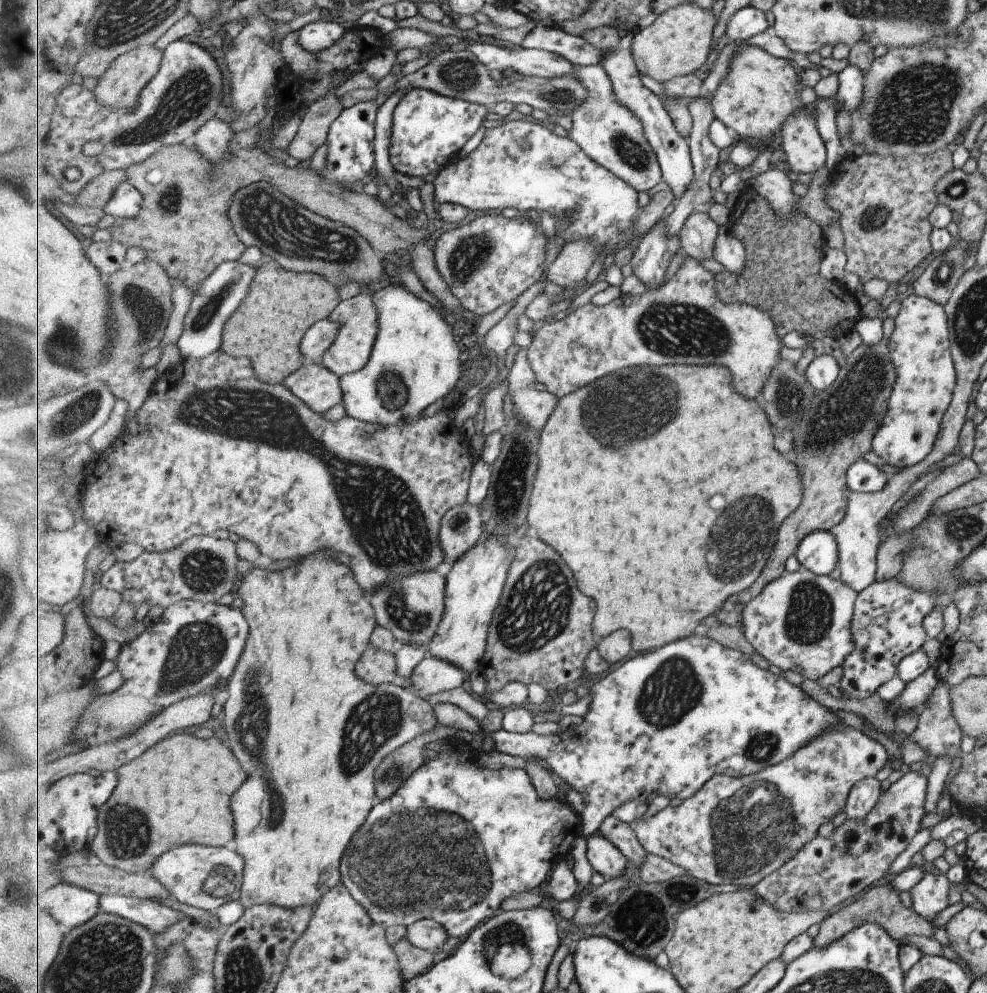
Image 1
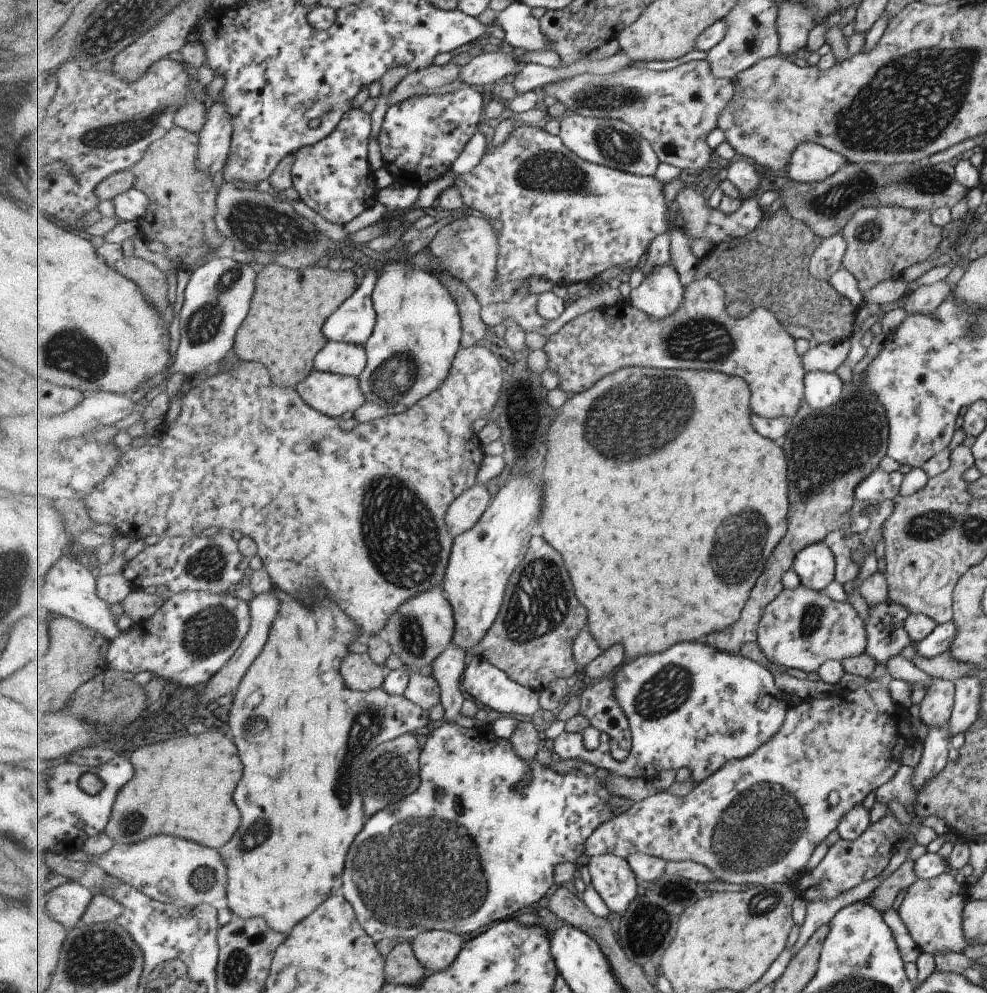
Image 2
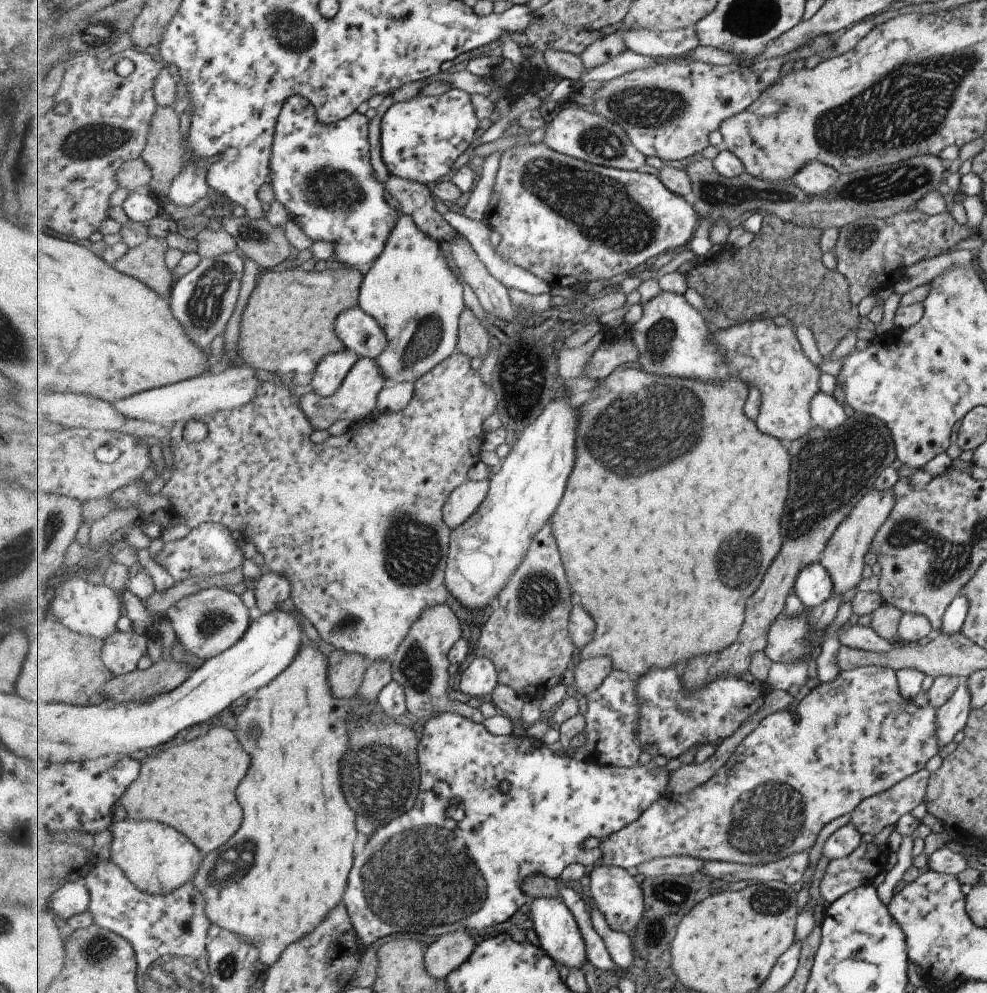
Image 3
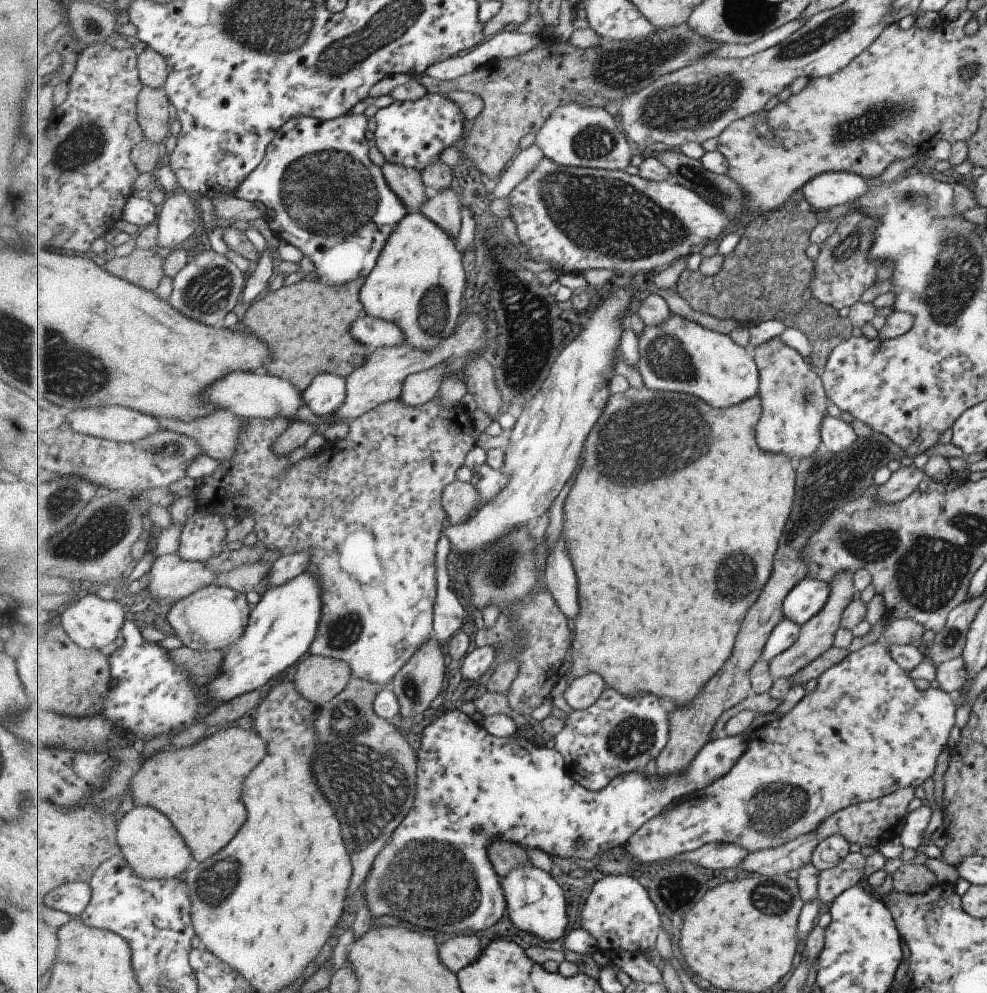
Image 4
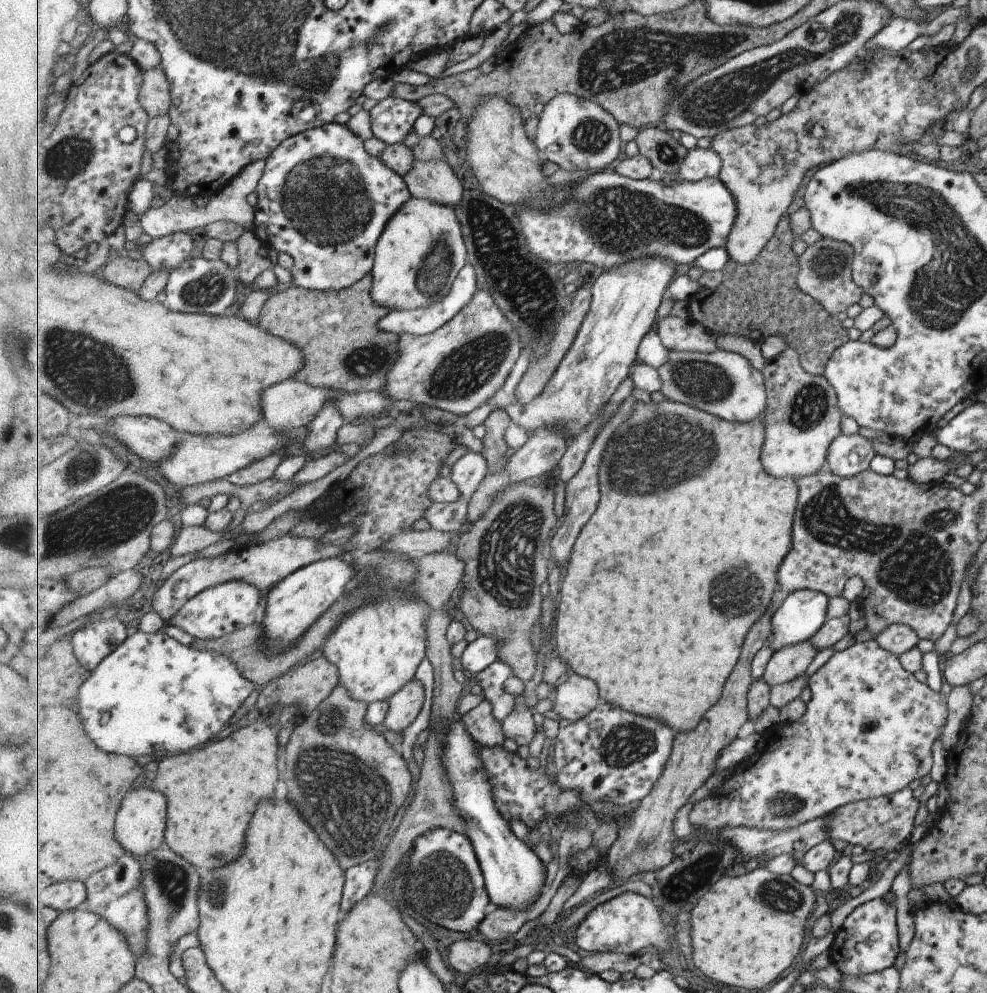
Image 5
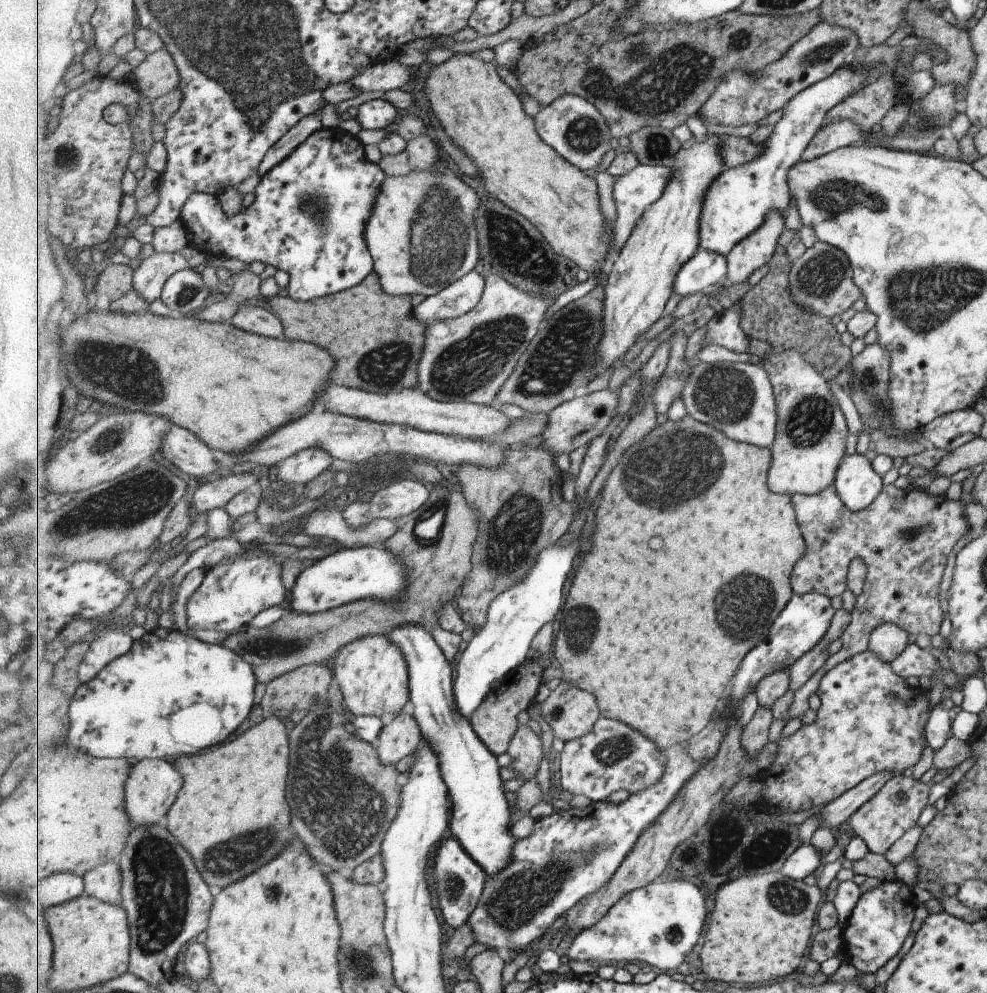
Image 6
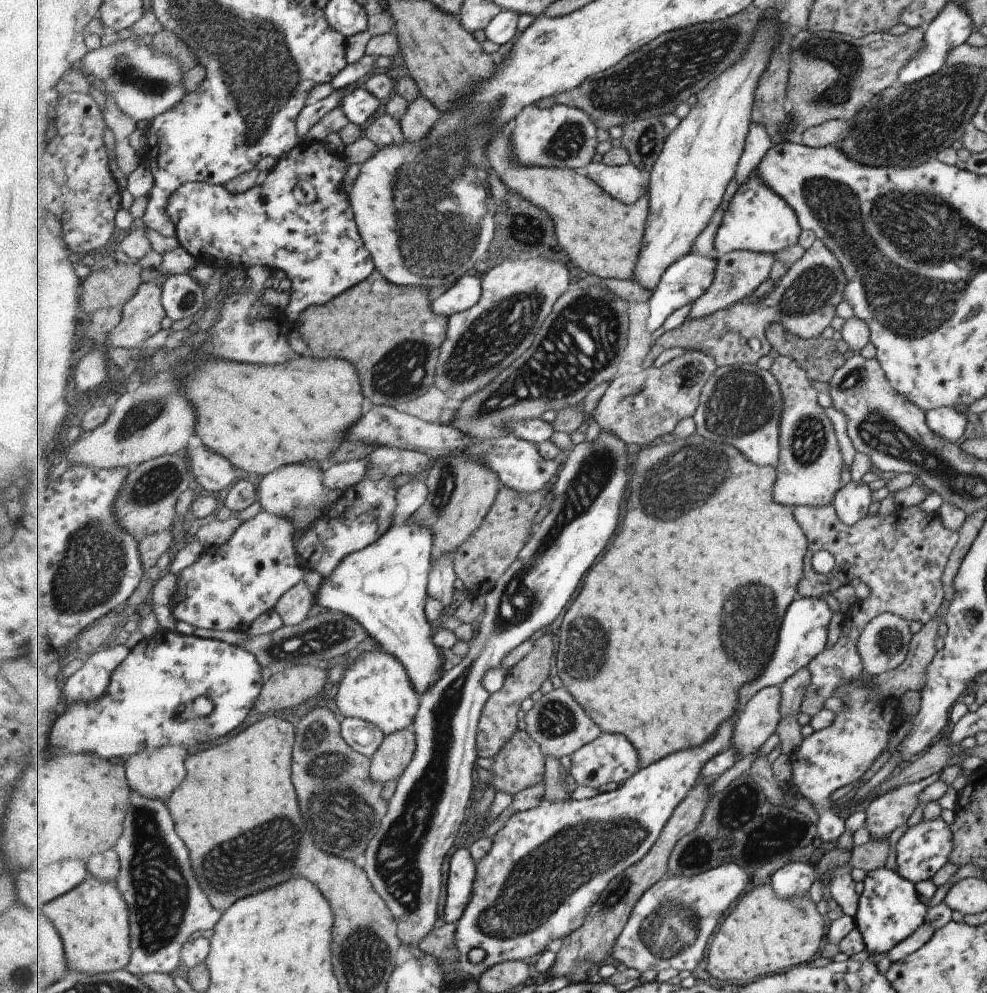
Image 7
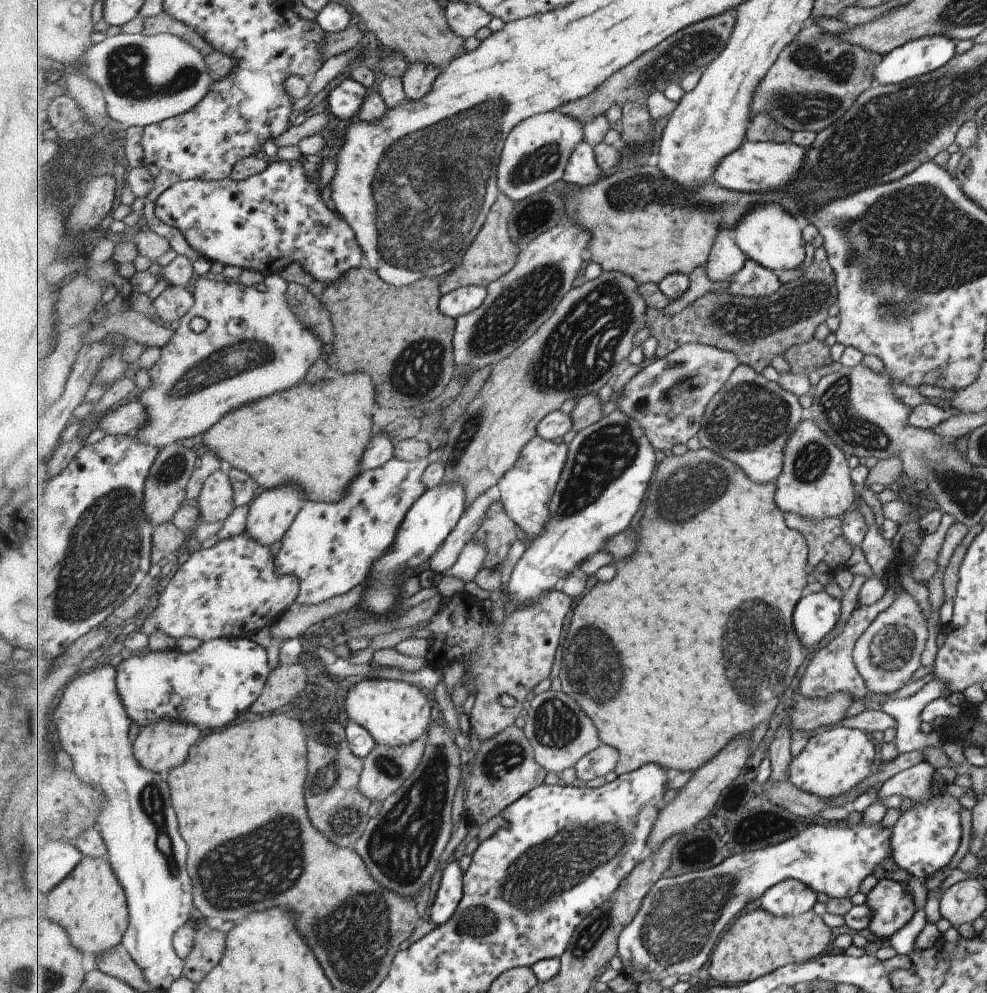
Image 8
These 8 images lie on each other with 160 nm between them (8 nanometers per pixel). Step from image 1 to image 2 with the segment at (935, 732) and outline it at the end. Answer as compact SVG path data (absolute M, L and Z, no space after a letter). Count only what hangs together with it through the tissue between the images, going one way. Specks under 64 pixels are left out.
M930 678L919 705L919 720L929 729L947 726L953 706L952 681Z

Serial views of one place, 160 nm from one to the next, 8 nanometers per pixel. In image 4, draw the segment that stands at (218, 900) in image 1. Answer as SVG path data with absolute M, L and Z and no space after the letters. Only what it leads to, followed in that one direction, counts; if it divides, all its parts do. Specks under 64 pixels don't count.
M134 806L119 823L119 846L122 850L122 855L130 864L131 870L144 879L168 879L177 878L186 875L187 868L191 866L191 860L195 859L190 846L185 842L179 829L171 819L158 811L155 807L150 806Z

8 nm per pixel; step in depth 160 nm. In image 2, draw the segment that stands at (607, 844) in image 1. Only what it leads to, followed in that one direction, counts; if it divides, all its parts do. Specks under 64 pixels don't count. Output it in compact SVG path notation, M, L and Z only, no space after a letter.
M600 854L590 857L588 868L593 886L606 902L605 907L621 915L627 912L631 904L637 900L640 892L640 881L636 872L631 868L630 862L618 854Z

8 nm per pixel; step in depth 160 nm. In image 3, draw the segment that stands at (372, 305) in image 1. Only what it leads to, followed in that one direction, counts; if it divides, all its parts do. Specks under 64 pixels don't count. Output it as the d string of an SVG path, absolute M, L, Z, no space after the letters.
M345 349L338 353L329 353L319 364L314 377L312 378L311 388L313 391L321 393L323 396L331 396L343 384L349 371L359 362L360 357L355 351Z

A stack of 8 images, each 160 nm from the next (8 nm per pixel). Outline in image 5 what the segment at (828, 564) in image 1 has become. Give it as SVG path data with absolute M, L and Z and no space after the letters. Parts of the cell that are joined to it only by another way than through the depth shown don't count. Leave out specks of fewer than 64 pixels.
M799 589L792 592L774 612L771 646L776 650L811 639L825 622L827 595Z

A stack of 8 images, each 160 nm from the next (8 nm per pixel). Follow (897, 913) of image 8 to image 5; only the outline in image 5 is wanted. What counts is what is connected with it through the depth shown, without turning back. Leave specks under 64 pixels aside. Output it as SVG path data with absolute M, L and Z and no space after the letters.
M881 897L856 906L834 933L828 948L829 962L835 965L841 975L847 976L863 976L889 968L899 953L899 938L895 926L895 907L883 902Z

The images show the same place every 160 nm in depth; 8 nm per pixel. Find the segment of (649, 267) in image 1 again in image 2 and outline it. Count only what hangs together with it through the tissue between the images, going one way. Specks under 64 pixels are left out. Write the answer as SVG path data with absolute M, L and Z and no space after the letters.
M667 263L657 265L644 277L639 288L631 290L630 301L648 315L661 320L681 309L685 294L679 273Z

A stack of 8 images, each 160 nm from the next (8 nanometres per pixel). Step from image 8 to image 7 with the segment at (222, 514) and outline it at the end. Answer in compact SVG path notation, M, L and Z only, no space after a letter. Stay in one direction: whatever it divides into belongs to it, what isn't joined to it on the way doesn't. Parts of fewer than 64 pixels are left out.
M189 446L188 461L192 463L196 485L208 490L213 496L223 497L237 482L234 465L227 458L209 450L207 446Z

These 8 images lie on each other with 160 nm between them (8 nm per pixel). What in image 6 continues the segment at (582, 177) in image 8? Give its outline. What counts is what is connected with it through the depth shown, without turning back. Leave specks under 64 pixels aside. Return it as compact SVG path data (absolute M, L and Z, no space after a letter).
M639 165L623 178L616 180L613 186L613 198L617 210L617 222L612 227L613 242L608 250L608 263L613 263L619 256L621 249L627 244L634 228L641 220L644 212L657 202L664 194L667 185L672 181L674 170L666 166Z

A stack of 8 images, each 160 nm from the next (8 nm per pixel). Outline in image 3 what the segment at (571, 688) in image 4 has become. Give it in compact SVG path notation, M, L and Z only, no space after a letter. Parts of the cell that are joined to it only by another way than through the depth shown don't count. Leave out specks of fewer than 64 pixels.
M607 656L577 662L575 689L586 697L594 693L614 672L614 662Z

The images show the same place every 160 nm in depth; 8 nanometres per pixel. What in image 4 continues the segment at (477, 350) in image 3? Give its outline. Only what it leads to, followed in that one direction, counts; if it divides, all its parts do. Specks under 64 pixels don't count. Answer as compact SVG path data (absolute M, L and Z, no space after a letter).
M479 355L466 368L466 372L468 393L473 394L479 408L489 414L491 420L495 420L504 402L496 383L494 366L483 355Z

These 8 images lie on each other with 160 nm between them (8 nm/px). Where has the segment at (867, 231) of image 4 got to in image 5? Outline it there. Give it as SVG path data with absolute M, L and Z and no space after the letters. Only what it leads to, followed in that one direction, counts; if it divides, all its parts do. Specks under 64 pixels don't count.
M823 238L807 245L799 255L798 285L830 315L847 310L863 294L853 279L853 248L843 241Z

